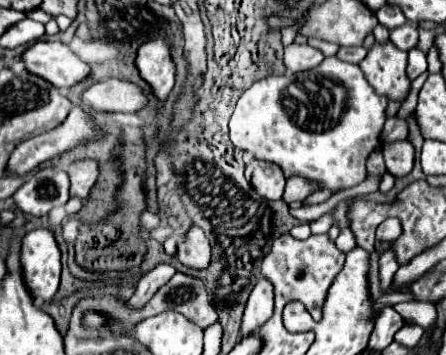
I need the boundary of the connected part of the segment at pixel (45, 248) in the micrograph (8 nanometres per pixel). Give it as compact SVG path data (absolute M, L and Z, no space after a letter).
M35 229L23 237L23 277L35 299L49 301L59 289L61 251L51 229Z

